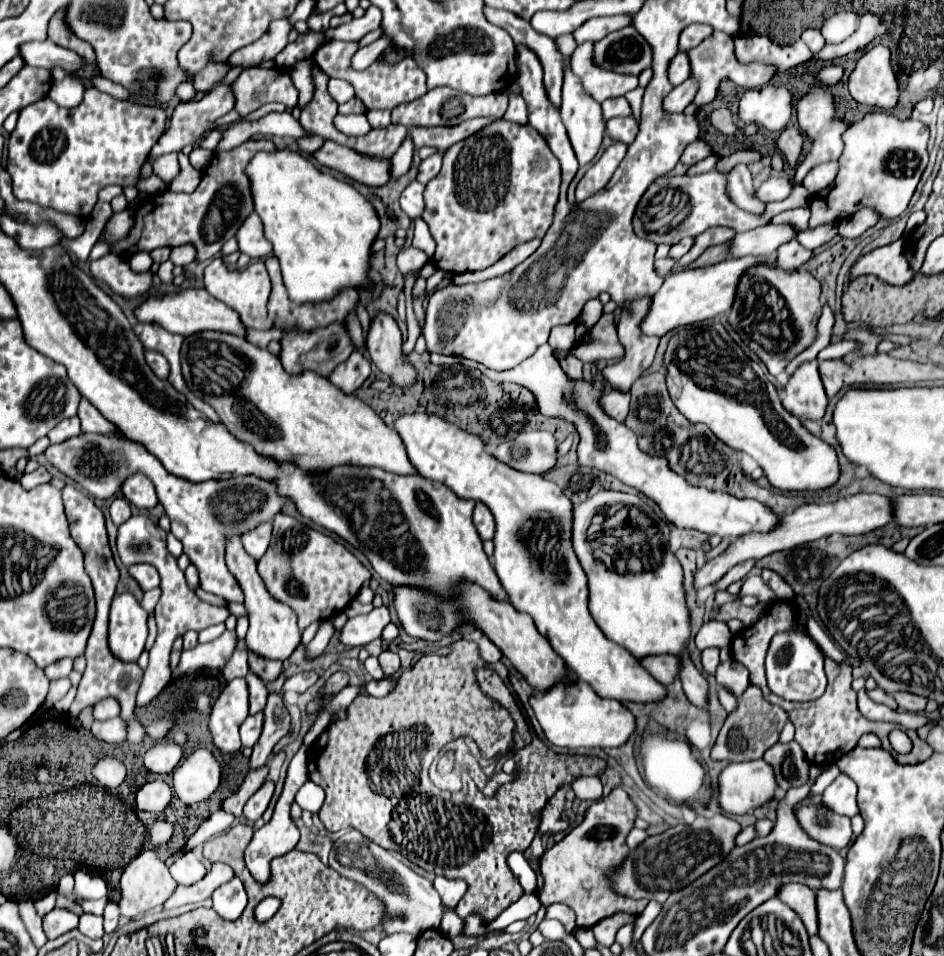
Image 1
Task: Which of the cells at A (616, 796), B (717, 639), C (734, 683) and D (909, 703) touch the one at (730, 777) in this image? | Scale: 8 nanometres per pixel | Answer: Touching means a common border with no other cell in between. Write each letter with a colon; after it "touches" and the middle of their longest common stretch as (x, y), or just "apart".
A: apart
B: apart
C: apart
D: apart

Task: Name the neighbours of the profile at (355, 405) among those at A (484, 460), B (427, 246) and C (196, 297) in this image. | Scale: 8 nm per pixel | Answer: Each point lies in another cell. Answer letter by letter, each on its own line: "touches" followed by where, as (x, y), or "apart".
A: touches (405, 448)
B: apart
C: touches (215, 330)

